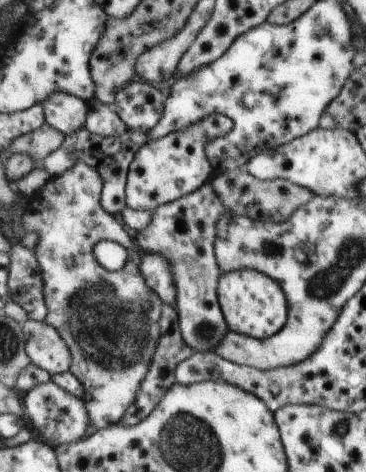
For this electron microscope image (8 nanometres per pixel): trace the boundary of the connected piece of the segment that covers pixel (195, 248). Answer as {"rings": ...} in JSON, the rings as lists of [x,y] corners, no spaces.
{"rings":[[[209,180],[195,192],[151,211],[151,222],[136,236],[139,250],[145,254],[161,254],[170,262],[177,281],[175,306],[183,340],[195,353],[215,350],[229,332],[218,295],[221,265],[214,252],[215,226],[227,211],[226,203],[215,194],[214,184]]]}

